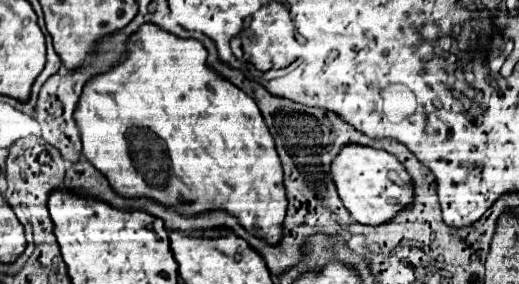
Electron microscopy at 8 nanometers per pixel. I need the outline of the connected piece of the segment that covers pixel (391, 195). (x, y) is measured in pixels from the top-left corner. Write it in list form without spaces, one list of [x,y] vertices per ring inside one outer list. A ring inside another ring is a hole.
[[[357,143],[343,145],[341,151],[333,157],[329,173],[333,177],[343,205],[357,223],[381,225],[393,219],[397,211],[401,211],[405,205],[413,201],[413,187],[405,167],[387,151],[379,151]],[[397,179],[401,179],[403,183],[399,185]]]

